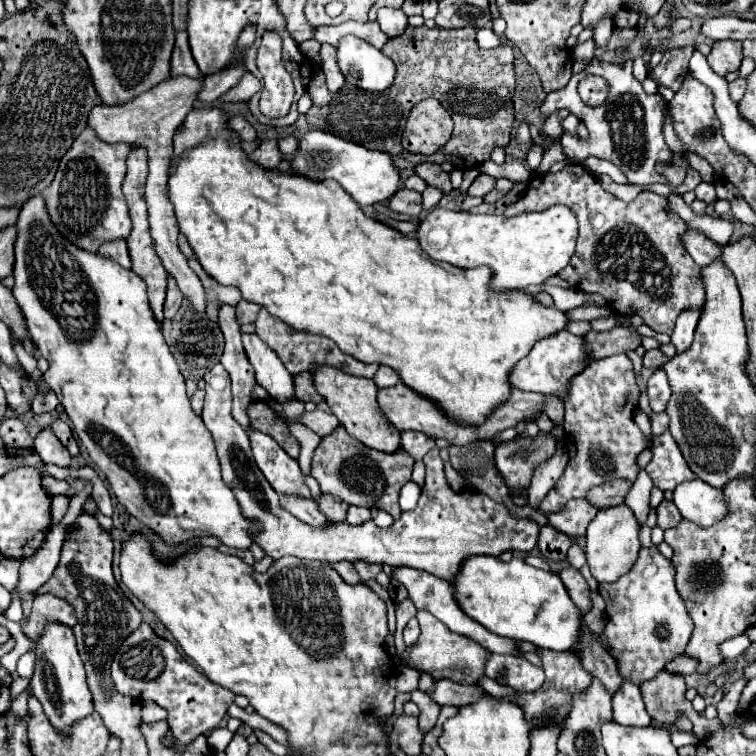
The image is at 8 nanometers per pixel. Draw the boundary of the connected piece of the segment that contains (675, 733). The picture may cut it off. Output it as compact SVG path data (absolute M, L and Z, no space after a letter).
M671 730L671 742L679 748L679 746L687 746L687 744L691 744L691 746L695 746L697 742L699 742L699 738L693 734L693 732L679 732L679 730Z

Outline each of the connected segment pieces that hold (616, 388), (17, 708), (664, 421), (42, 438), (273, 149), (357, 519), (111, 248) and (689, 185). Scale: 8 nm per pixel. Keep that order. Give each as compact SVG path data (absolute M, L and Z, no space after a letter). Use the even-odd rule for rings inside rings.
M625 354L593 360L585 372L577 374L569 384L569 396L565 400L565 434L571 450L571 460L555 484L545 496L539 510L543 514L559 512L569 500L583 498L591 486L613 482L617 478L635 482L639 466L635 458L647 448L649 438L639 430L633 414L639 404L639 388L635 384L633 364Z
M25 690L25 692L21 692L21 694L13 700L11 710L13 710L17 716L23 716L23 714L27 712L27 698L29 698L29 692Z
M647 408L643 412L651 418L651 432L653 432L653 436L667 432L667 428L669 428L669 416L665 412L663 414L653 414L651 408Z
M51 428L39 432L39 436L35 438L35 452L41 456L43 462L51 462L61 468L67 468L71 462L67 448L57 440L57 436L53 436Z
M275 140L261 142L261 146L253 154L249 154L249 160L261 164L263 168L275 168L281 162L281 152L277 150L277 142Z
M351 506L349 508L349 516L347 516L347 522L349 524L365 524L365 522L369 522L373 516L371 516L371 510L367 510L367 508L357 508L357 506Z
M115 240L113 244L101 244L101 248L97 250L97 254L115 260L117 264L121 264L127 270L131 268L131 260L129 260L129 252L127 252L125 240Z
M687 168L687 174L685 174L683 184L677 186L675 192L677 192L677 194L685 194L685 192L689 192L689 190L695 190L699 184L701 184L701 174L699 174L697 170L693 170L693 168Z

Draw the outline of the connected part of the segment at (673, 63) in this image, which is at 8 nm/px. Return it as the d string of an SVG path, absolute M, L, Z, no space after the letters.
M695 46L673 48L663 54L663 60L653 68L653 78L657 84L667 86L671 90L679 90L685 74L689 72L689 58Z

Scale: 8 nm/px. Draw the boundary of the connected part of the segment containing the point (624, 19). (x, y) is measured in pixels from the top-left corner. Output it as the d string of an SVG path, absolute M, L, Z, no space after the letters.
M621 8L615 16L613 16L613 24L615 28L635 28L637 26L637 20L639 20L639 14L633 10L627 10L627 8Z

